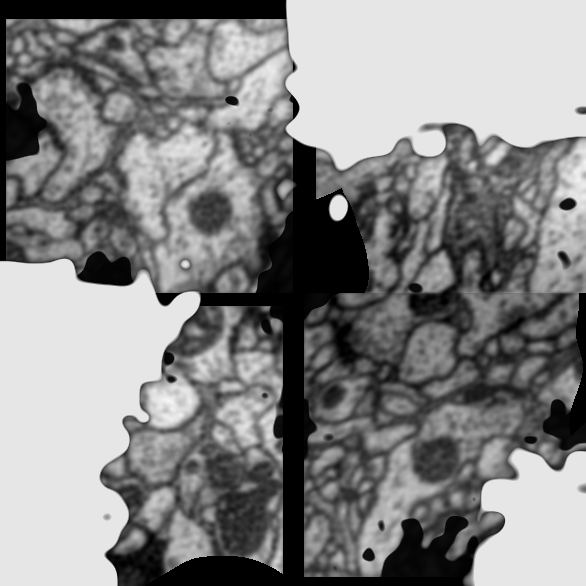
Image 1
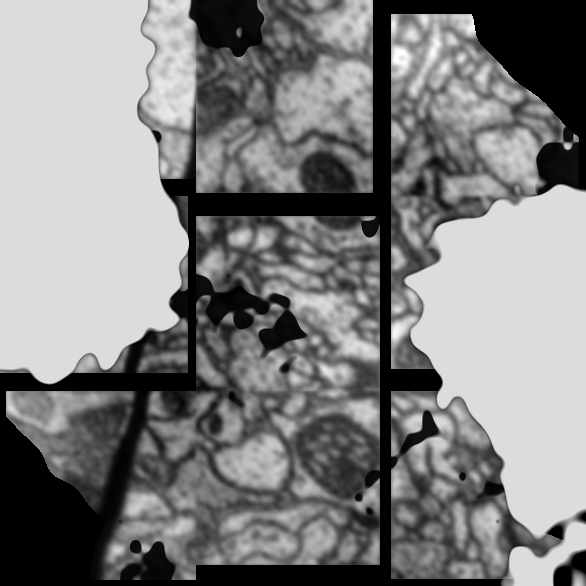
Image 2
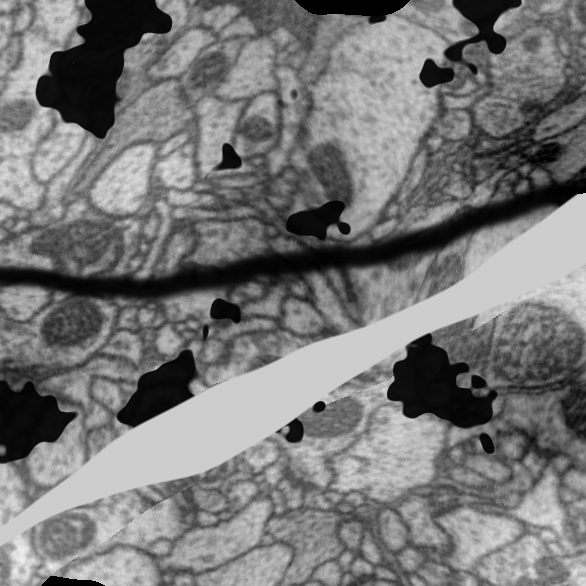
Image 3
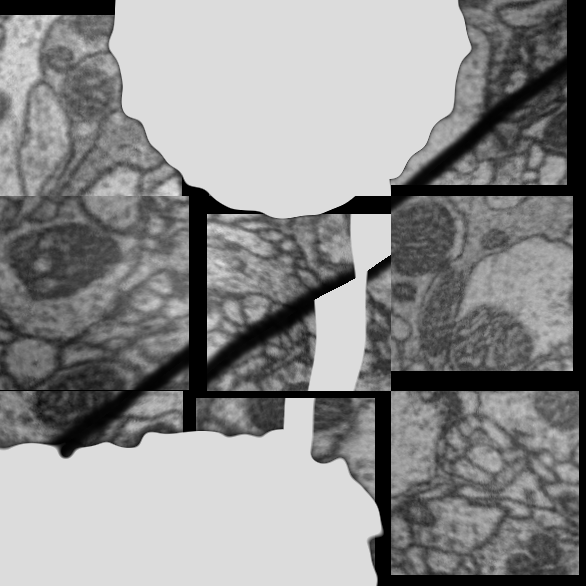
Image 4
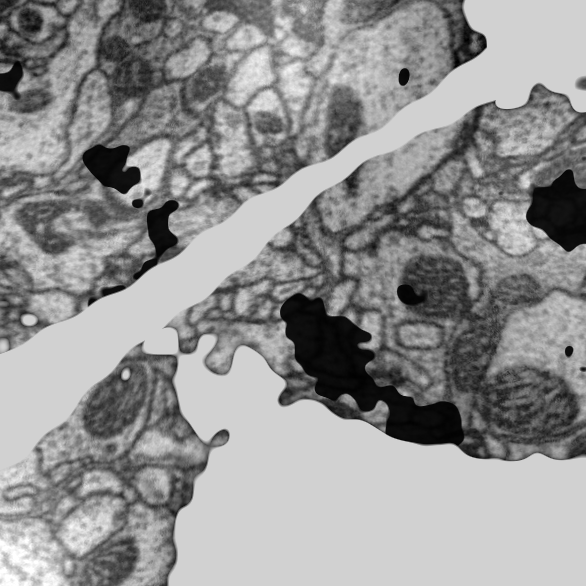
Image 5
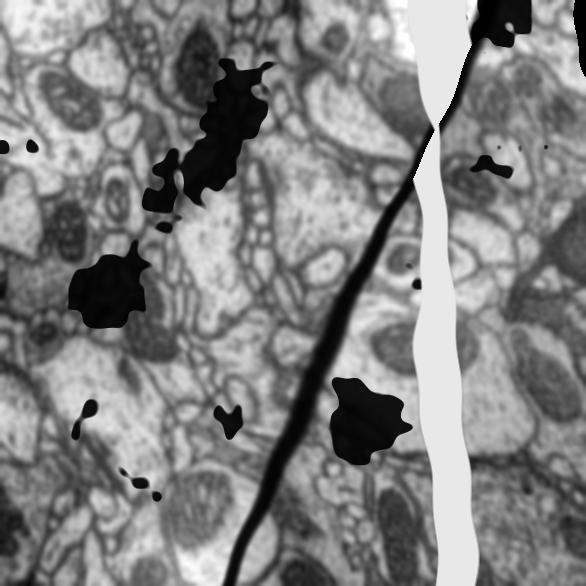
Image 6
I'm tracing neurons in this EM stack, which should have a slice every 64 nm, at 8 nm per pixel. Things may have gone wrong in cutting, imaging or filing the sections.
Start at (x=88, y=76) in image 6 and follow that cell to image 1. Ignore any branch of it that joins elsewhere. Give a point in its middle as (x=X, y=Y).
(x=429, y=351)

